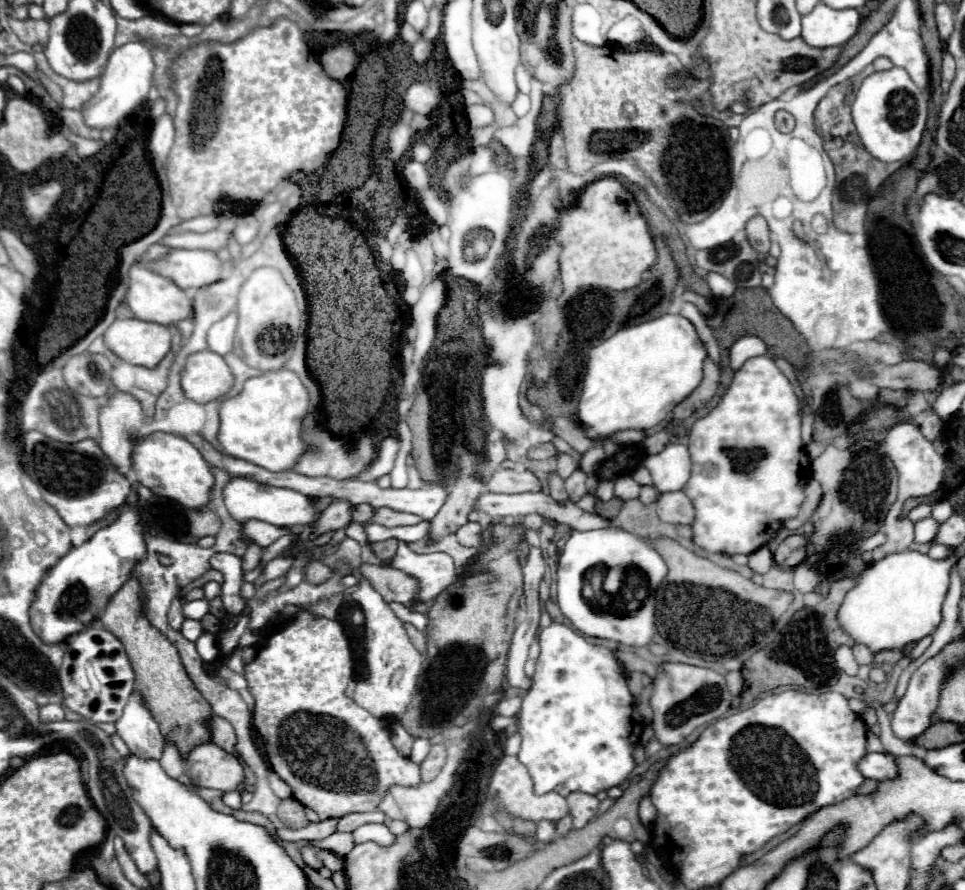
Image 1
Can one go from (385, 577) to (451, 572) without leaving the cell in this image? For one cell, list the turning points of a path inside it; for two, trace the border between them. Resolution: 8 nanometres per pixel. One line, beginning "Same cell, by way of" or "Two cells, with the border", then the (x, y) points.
Two cells, with the border (363, 563), (389, 566), (405, 572), (418, 583), (418, 593), (412, 602), (415, 605), (429, 605)

